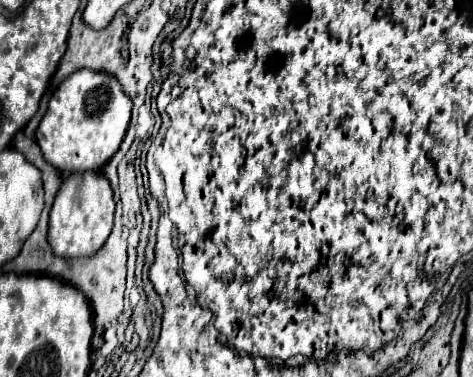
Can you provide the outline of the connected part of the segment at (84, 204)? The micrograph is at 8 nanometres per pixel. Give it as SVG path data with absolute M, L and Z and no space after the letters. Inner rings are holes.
M74 173L70 175L52 205L48 241L54 255L60 257L88 257L94 255L108 239L114 223L114 199L106 177L96 173Z

